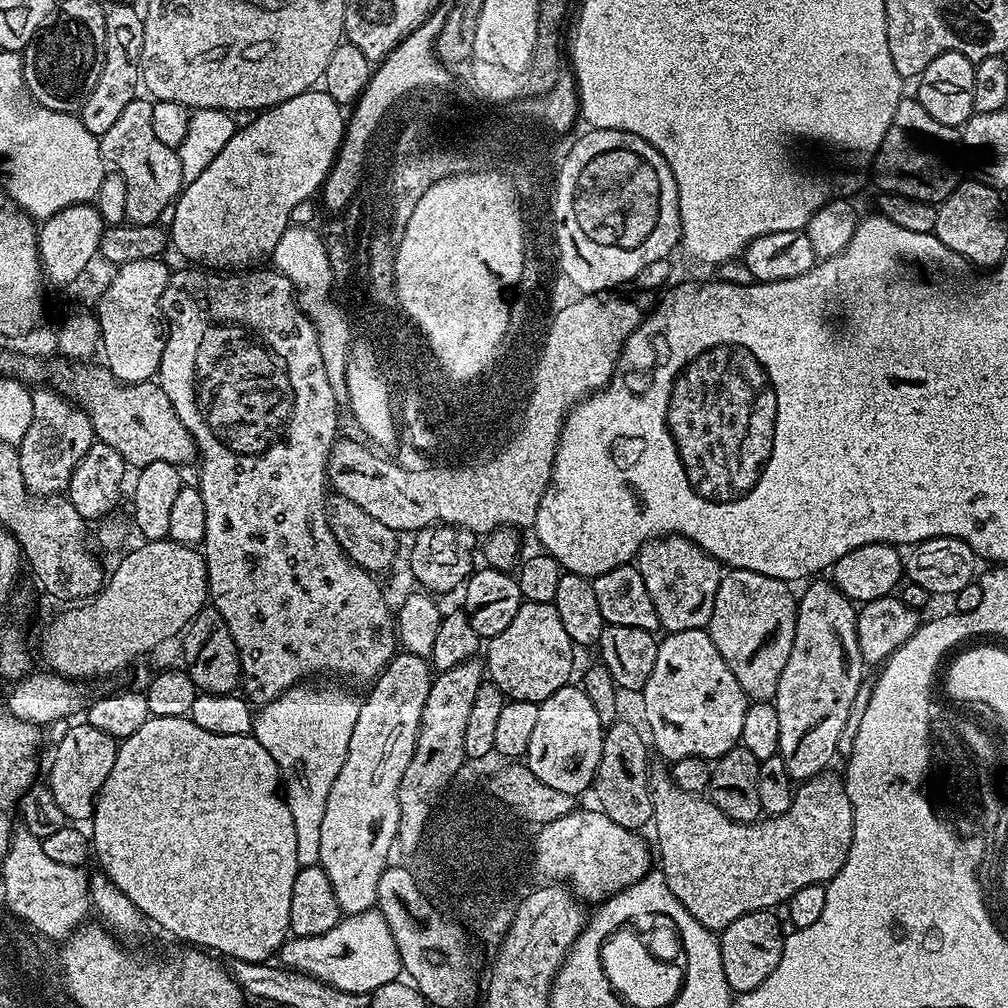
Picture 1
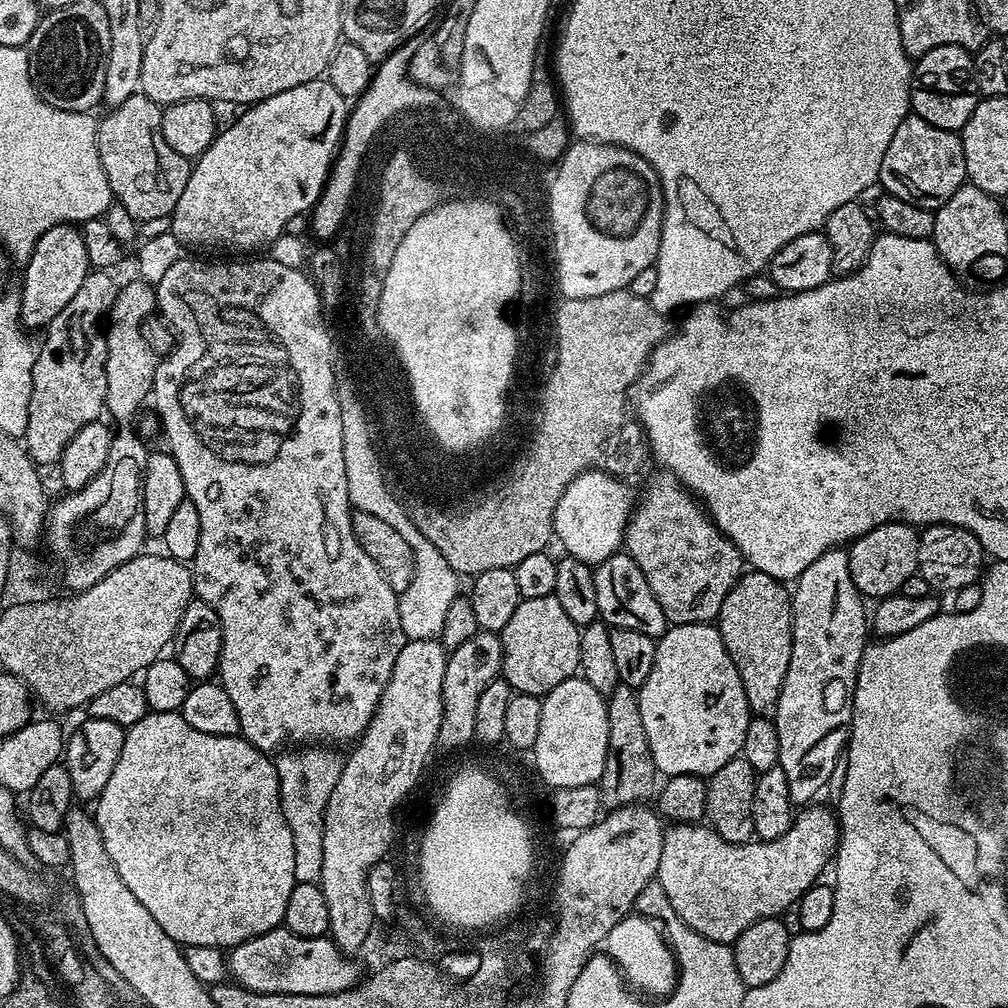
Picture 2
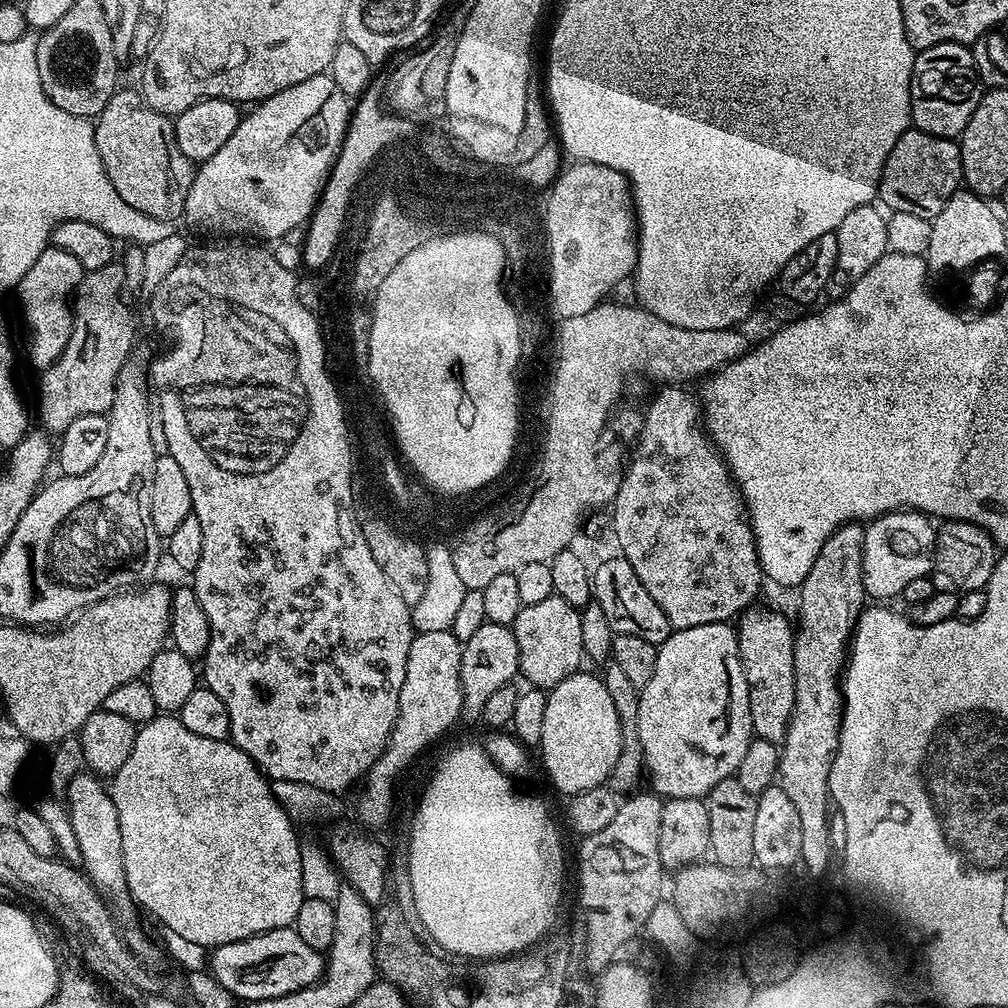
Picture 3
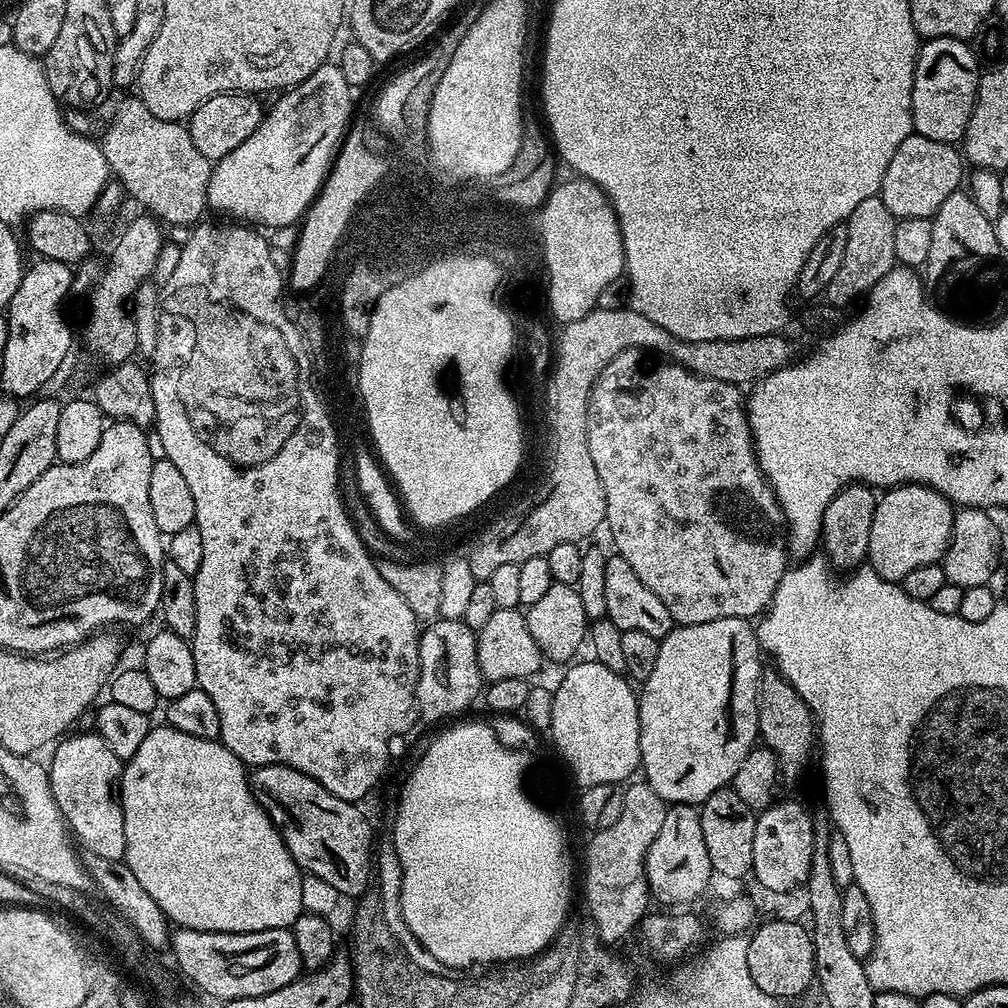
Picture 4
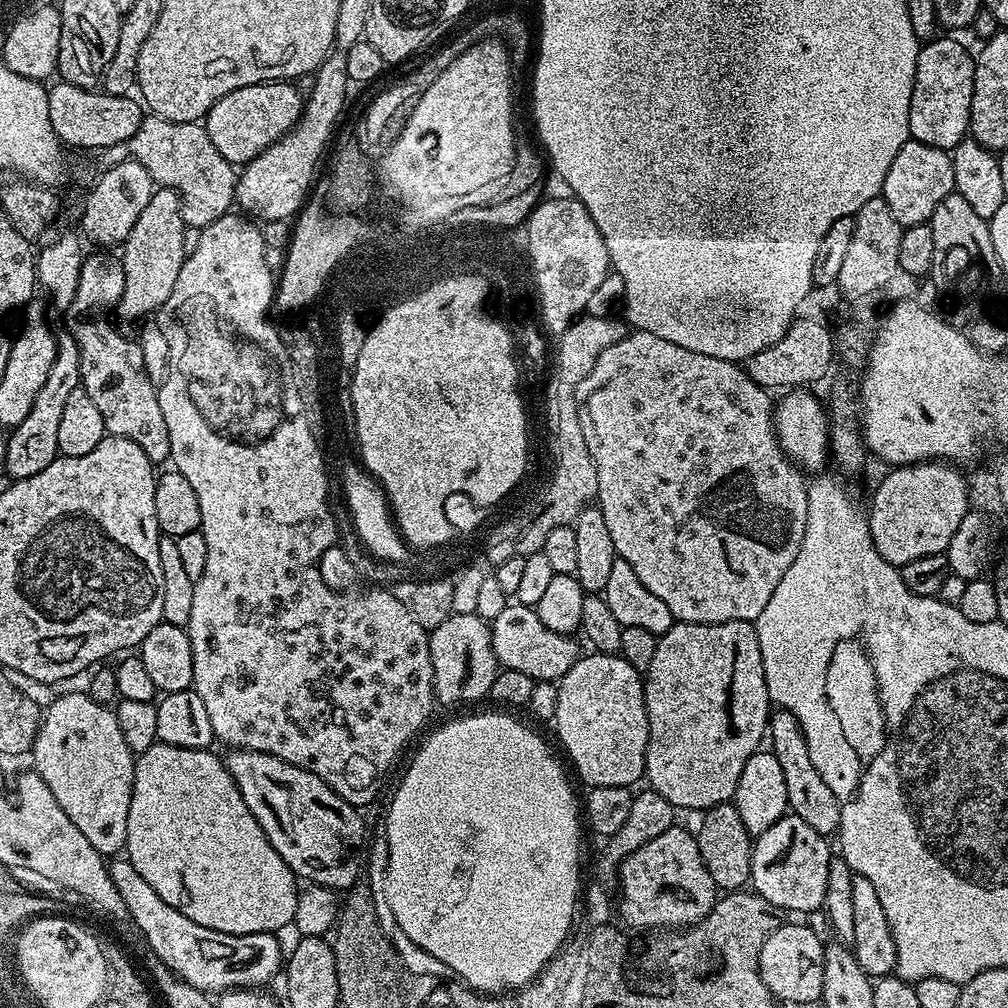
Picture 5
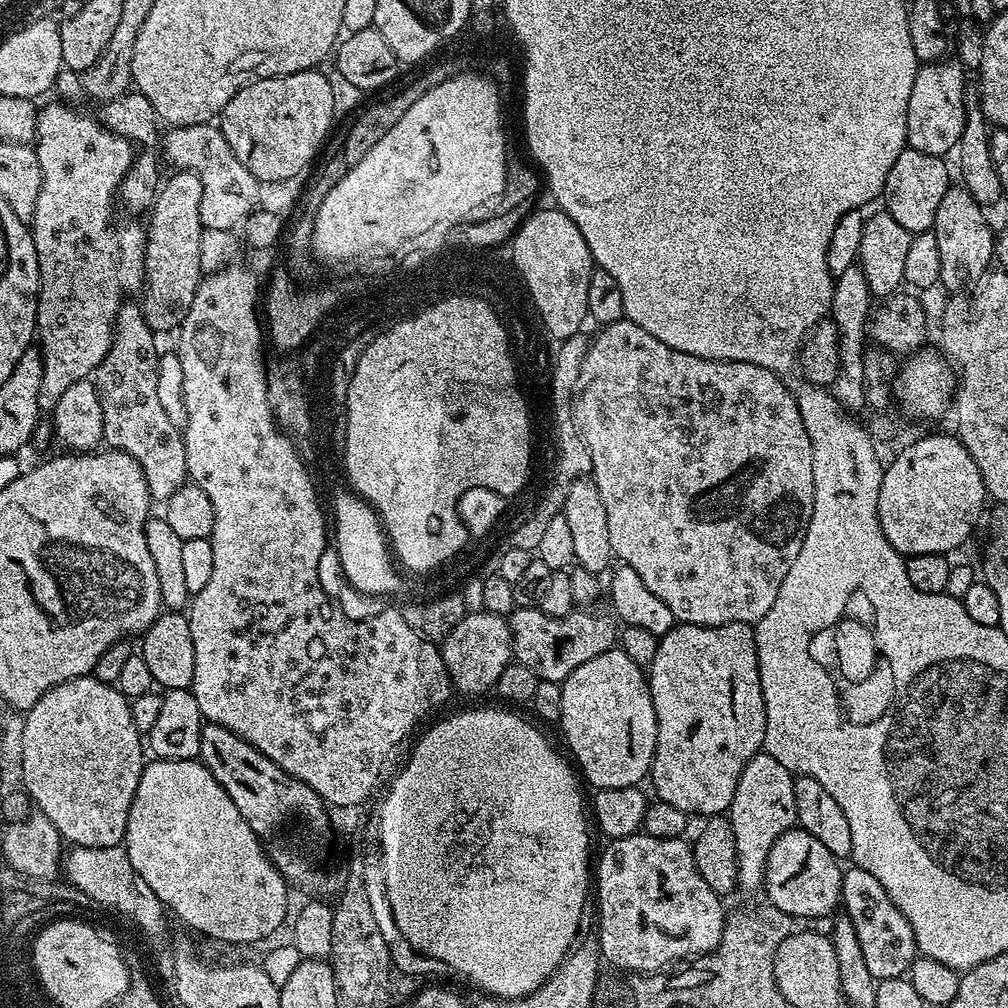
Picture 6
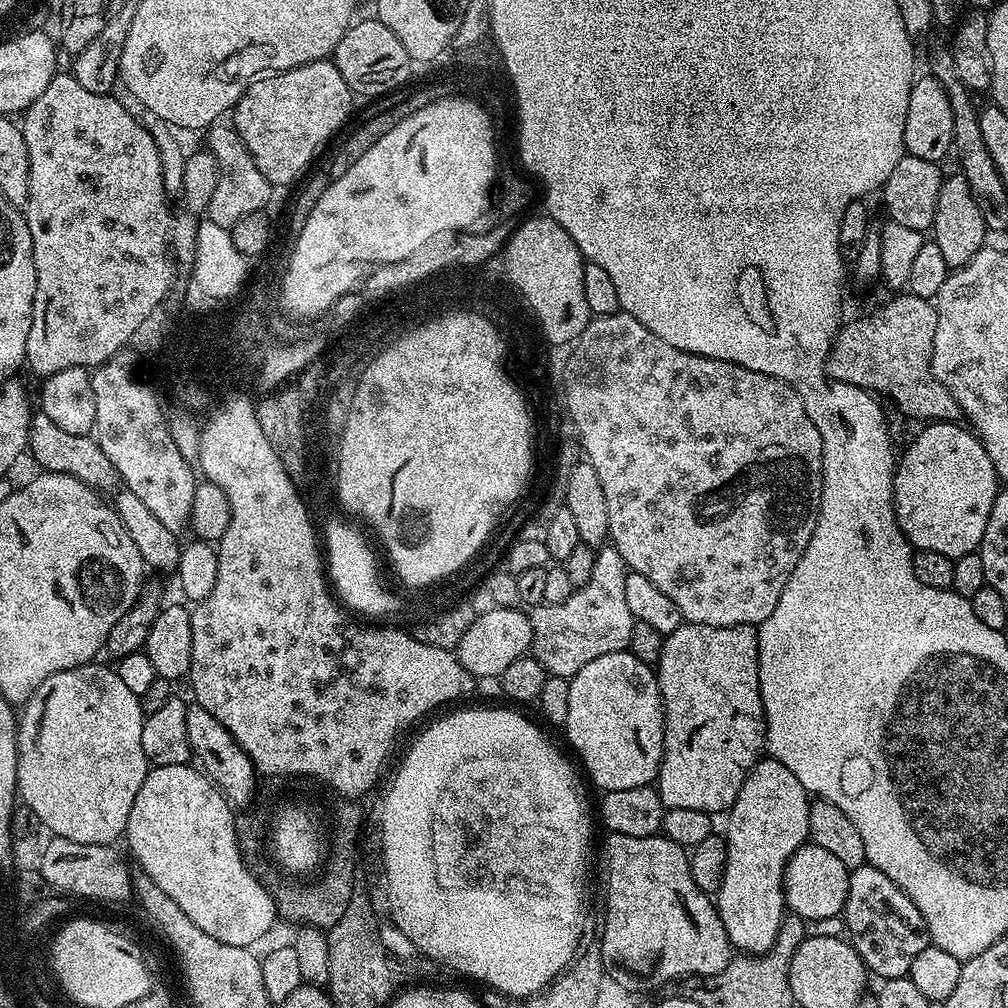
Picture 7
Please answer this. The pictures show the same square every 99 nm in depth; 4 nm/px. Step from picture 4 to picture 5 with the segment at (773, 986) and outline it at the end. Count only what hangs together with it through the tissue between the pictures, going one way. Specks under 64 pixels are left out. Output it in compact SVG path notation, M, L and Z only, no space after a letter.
M781 923L779 928L762 942L762 954L758 954L758 966L762 974L762 982L772 991L777 1001L785 1000L788 1004L812 1004L822 997L822 966L824 965L825 941L809 925L790 925Z

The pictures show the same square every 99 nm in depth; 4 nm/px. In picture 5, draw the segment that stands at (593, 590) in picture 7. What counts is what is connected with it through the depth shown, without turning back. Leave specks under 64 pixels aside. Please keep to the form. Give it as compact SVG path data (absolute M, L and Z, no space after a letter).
M510 602L506 610L498 614L498 618L490 621L490 627L497 665L501 669L522 670L522 674L531 680L559 682L582 652L565 633L550 630L550 626L542 626L542 618L538 618L536 609L527 608L525 604Z

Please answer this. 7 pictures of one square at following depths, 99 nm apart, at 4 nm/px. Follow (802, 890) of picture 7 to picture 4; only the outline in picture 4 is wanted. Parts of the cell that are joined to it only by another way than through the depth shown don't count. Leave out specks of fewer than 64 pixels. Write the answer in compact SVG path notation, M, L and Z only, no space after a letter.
M780 800L757 815L754 830L754 862L751 875L769 892L795 893L808 883L814 854L813 817L796 800Z

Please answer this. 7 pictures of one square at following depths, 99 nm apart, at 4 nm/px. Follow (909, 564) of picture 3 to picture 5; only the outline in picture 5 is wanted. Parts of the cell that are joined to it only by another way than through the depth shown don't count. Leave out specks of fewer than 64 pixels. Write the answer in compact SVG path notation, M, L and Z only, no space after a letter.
M925 462L923 464L905 464L893 467L880 480L876 493L872 496L872 512L868 516L868 525L874 546L886 562L902 565L914 562L914 558L926 558L926 554L947 552L954 532L962 523L962 518L970 511L968 505L968 484L959 467L948 462Z

